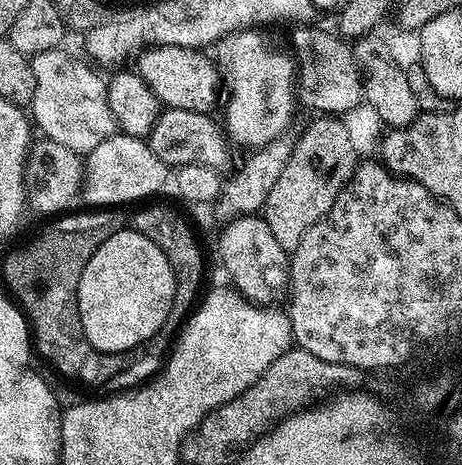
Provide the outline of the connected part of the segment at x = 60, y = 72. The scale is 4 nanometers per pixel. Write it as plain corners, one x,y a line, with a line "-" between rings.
63,48
41,52
31,58
33,76
37,76
37,92
29,107
30,117
44,139
74,150
80,156
91,153
101,140
116,133
113,112
109,112
107,84
104,75
90,70
83,62
78,62

